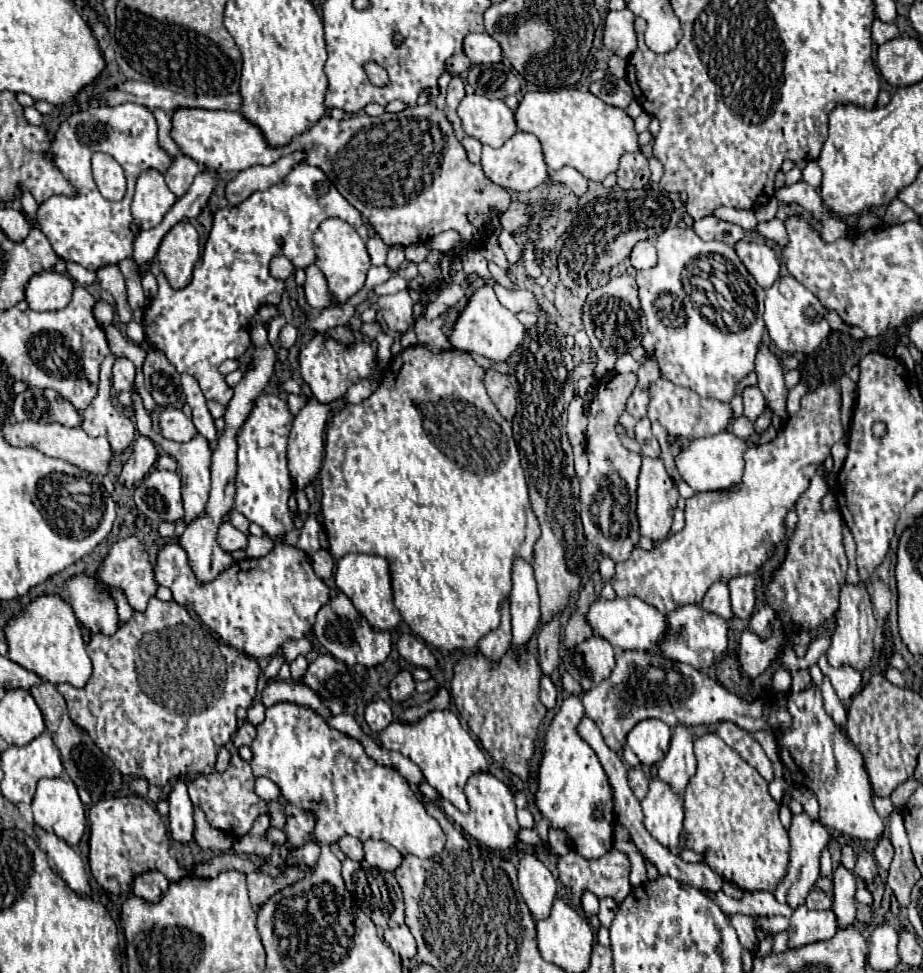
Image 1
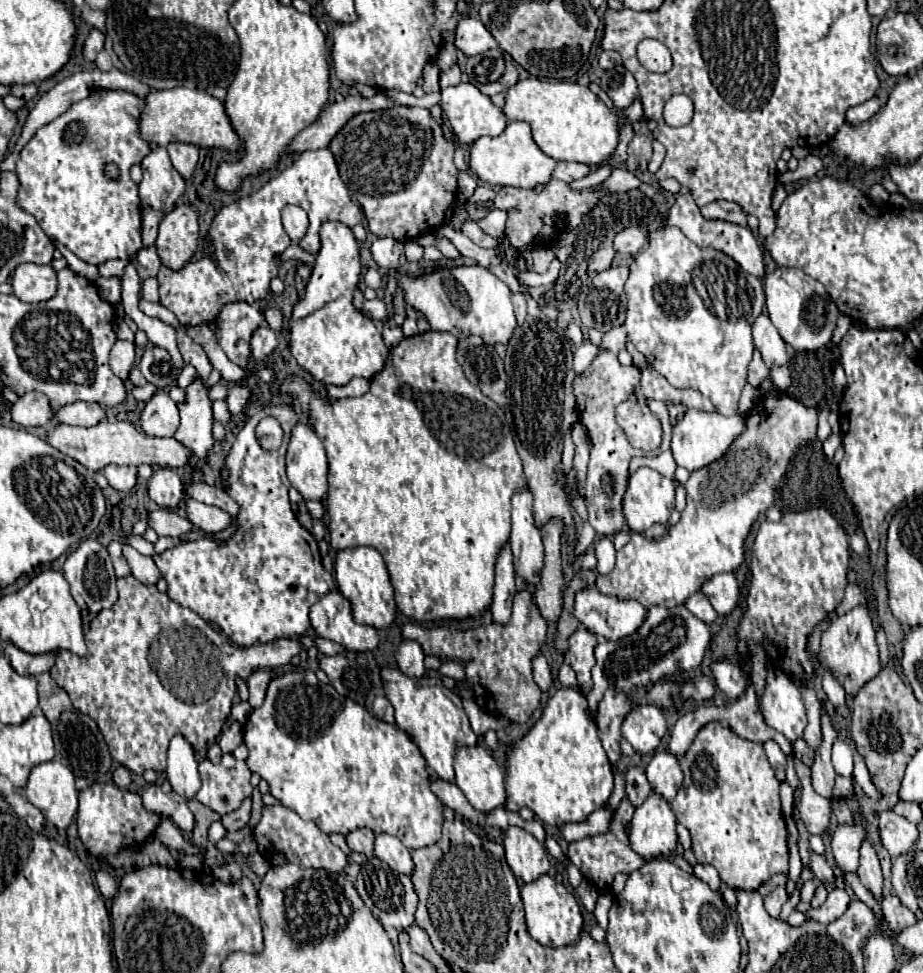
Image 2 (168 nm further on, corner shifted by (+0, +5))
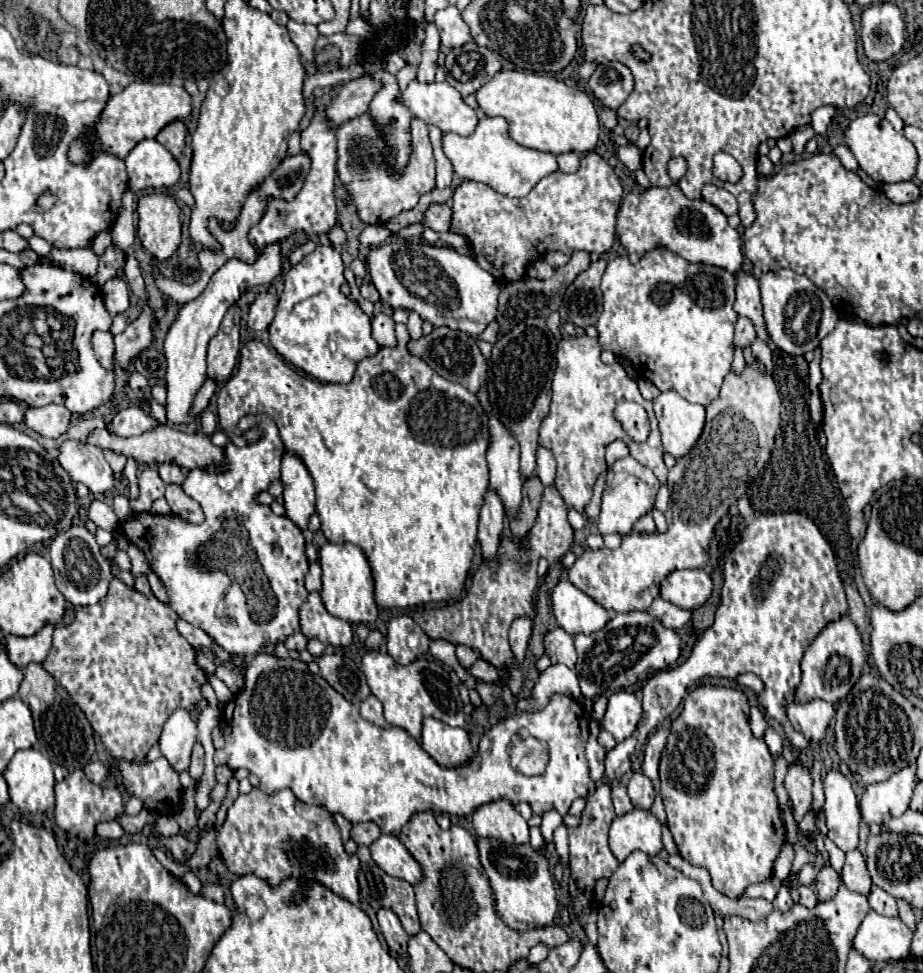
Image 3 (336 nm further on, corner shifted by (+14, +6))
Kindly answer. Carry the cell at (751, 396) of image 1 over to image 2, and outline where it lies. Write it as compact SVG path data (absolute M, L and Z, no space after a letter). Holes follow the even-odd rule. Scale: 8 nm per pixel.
M754 349L754 359L748 367L748 383L752 383L754 387L760 387L760 383L768 377L768 367L762 361L762 355L758 349Z

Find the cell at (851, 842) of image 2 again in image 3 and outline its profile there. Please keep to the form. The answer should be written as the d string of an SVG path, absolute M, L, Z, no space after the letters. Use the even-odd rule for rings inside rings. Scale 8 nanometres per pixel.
M838 770L828 772L824 778L824 794L824 816L828 828L826 836L842 852L850 852L858 846L858 824L862 818L848 778Z

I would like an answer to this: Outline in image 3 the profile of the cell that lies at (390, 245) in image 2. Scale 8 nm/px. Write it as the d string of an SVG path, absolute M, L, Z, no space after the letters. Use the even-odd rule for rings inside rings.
M394 240L372 248L366 256L366 264L382 304L416 312L436 328L448 326L470 336L480 336L496 318L500 296L498 282L480 268L472 256L462 256L454 248Z

